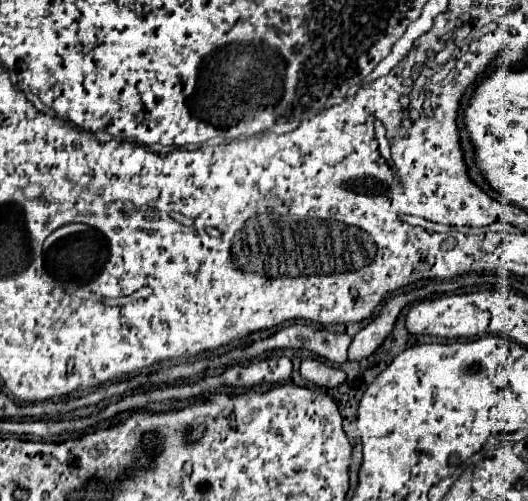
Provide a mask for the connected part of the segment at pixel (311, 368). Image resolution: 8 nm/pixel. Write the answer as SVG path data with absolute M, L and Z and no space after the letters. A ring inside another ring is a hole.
M314 358L302 360L300 374L312 386L324 386L324 388L334 388L334 386L342 384L344 378L346 378L346 374L340 368L328 366L328 364L324 364L320 360L314 360Z

